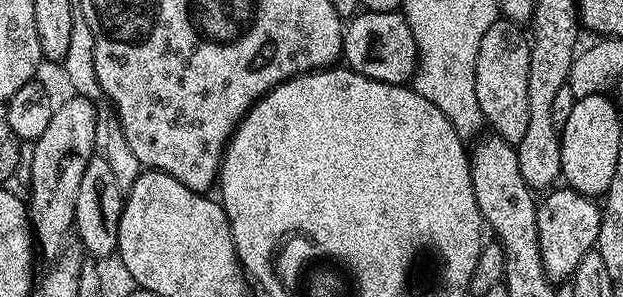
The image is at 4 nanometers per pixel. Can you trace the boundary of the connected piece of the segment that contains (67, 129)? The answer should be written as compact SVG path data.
M77 95L70 96L69 101L64 101L52 110L50 124L46 131L31 146L33 163L30 166L30 181L27 185L26 206L30 218L30 229L34 234L35 244L49 259L56 259L64 253L66 244L64 240L73 232L75 219L75 199L78 194L78 185L82 182L82 173L86 170L88 160L94 155L96 140L94 139L94 123L96 122L96 108L91 100Z

